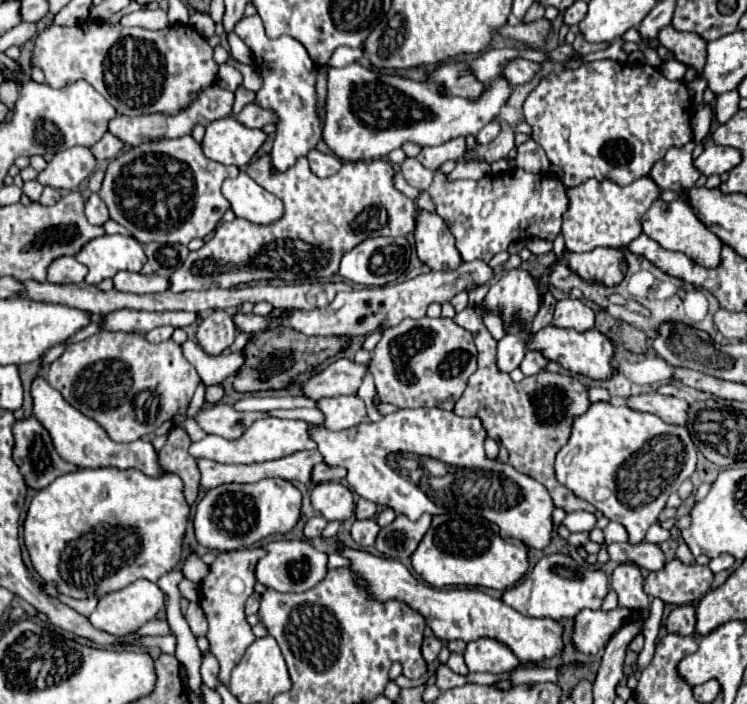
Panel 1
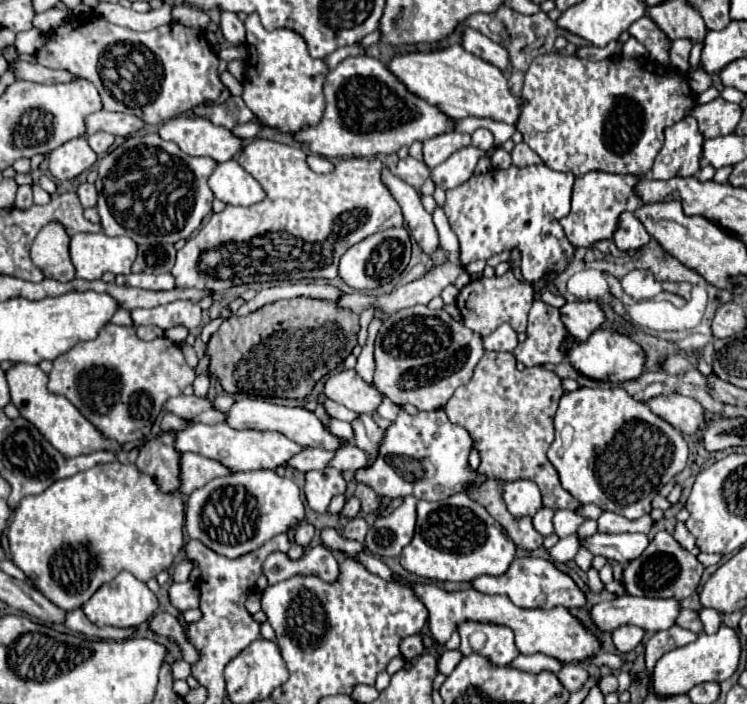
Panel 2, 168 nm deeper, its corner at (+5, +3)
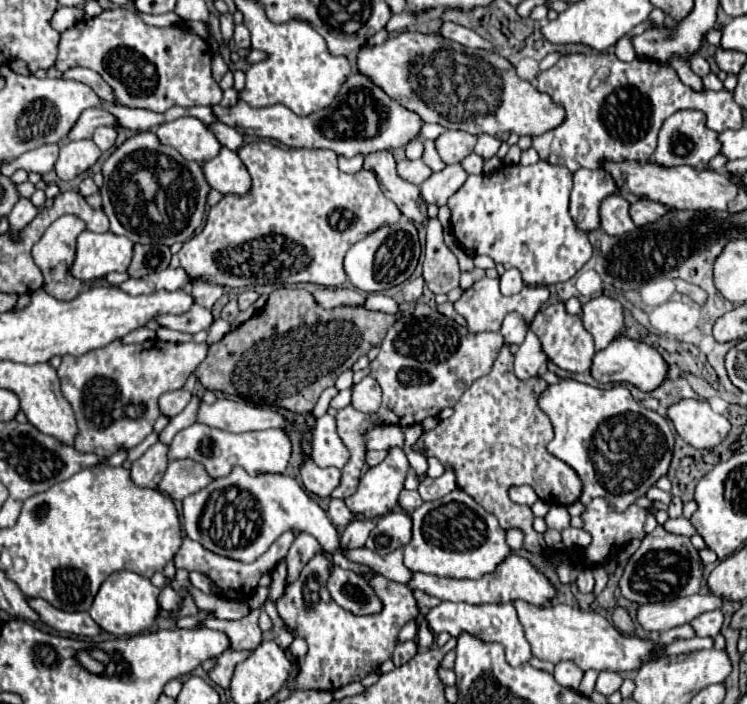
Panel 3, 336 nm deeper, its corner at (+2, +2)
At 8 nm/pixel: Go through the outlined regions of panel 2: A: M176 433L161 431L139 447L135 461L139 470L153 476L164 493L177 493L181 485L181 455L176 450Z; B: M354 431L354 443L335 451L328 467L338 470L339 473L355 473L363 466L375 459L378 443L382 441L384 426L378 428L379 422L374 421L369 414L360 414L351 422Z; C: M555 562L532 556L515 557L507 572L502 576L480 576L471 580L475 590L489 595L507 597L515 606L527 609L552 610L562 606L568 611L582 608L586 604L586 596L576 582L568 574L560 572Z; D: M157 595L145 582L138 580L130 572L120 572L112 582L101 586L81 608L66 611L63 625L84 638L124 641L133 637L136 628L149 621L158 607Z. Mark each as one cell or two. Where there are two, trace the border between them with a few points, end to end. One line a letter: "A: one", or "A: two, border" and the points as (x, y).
A: one
B: two, border (353, 444), (360, 447), (366, 453), (369, 462)
C: one
D: two, border (81, 608), (83, 613), (97, 625), (136, 627)

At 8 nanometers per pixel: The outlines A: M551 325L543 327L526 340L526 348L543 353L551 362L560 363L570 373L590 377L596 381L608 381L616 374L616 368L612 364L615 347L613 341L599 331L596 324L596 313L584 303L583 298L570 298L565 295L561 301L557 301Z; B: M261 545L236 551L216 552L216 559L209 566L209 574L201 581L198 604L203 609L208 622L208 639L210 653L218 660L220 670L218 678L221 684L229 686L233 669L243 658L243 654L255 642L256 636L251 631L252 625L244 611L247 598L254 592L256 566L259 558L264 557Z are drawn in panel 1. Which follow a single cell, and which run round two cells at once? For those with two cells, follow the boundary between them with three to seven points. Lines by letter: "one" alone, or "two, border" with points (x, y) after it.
A: two, border (552, 323), (554, 326), (572, 328), (579, 331), (596, 327)
B: one

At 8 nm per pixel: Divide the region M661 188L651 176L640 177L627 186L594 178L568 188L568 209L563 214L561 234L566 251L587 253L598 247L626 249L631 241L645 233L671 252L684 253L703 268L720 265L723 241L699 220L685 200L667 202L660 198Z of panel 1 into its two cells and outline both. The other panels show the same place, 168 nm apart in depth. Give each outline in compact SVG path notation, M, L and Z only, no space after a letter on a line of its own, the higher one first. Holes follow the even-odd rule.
M651 176L640 177L627 186L615 184L611 180L594 178L568 188L568 209L563 214L561 234L565 240L566 251L587 253L598 247L626 249L631 241L642 233L641 219L662 194L661 188Z
M657 199L641 219L642 233L657 241L671 252L684 253L703 268L715 268L720 265L723 241L699 220L691 206L685 200L667 202Z

